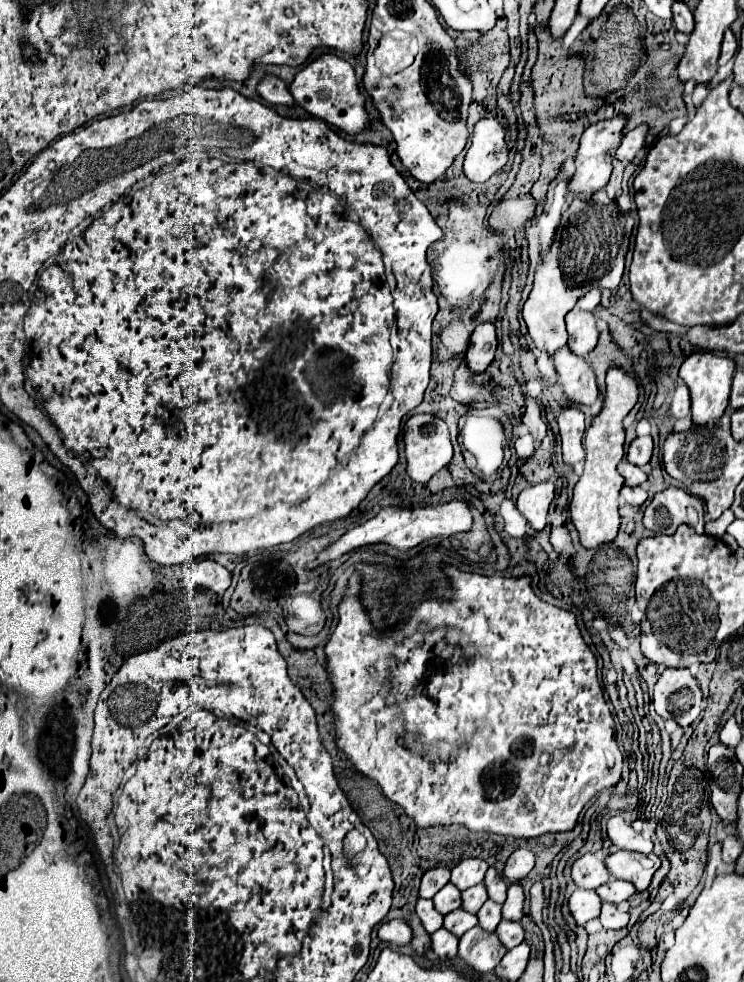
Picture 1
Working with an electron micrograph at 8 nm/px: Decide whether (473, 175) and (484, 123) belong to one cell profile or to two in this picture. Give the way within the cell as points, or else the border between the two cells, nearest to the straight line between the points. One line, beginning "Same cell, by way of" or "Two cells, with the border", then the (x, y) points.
Same cell, by way of (480, 149)

